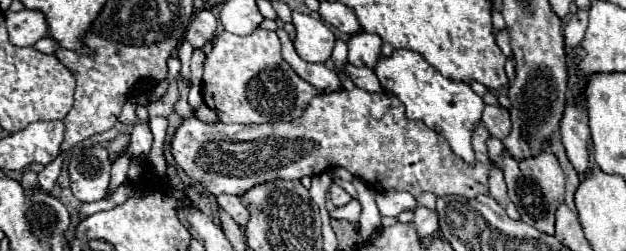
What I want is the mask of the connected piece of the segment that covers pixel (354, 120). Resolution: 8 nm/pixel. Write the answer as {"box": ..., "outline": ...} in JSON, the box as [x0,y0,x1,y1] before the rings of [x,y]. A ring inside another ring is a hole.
{"box":[171,88,491,198],"outline":[[[353,88],[317,94],[309,102],[305,114],[291,122],[209,124],[199,118],[187,118],[175,132],[171,152],[177,166],[213,196],[243,196],[247,190],[263,182],[273,182],[277,178],[299,180],[303,176],[327,172],[329,166],[343,166],[353,176],[363,178],[377,192],[405,190],[413,196],[433,192],[435,196],[457,194],[463,198],[475,198],[489,190],[491,158],[487,154],[487,138],[489,132],[483,122],[479,122],[473,134],[477,162],[475,166],[469,166],[453,154],[441,134],[427,128],[421,120],[409,120],[399,98],[387,92],[371,94]],[[301,142],[307,142],[305,150],[299,148]]]}

